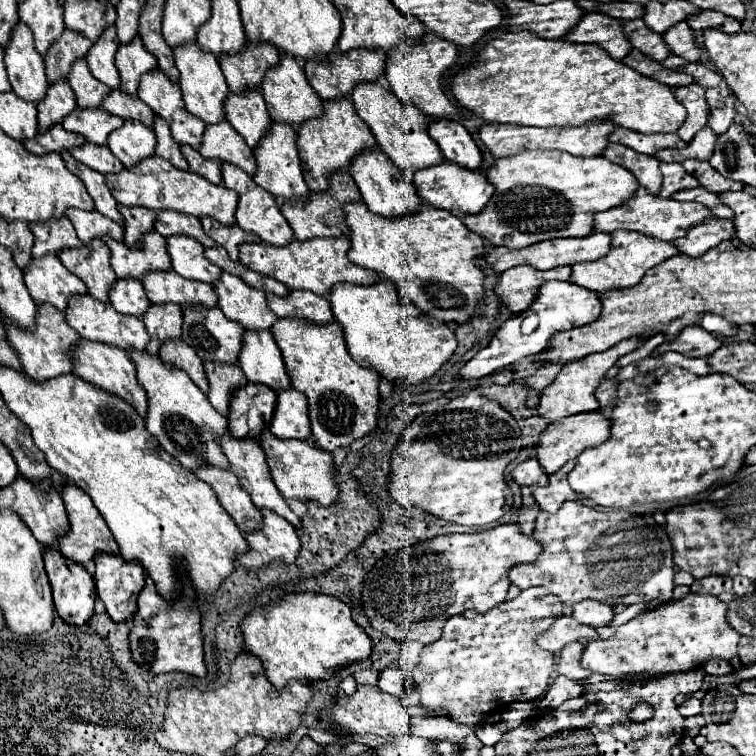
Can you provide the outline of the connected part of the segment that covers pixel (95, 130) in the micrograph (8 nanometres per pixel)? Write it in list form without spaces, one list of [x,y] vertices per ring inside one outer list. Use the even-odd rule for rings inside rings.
[[[79,109],[69,113],[67,119],[61,121],[67,131],[83,135],[87,141],[95,145],[107,145],[107,137],[111,131],[123,125],[121,117],[111,117],[105,109]]]

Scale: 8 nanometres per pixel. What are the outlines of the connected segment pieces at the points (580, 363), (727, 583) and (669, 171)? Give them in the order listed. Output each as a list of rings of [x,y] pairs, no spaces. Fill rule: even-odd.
[[[623,339],[619,341],[617,345],[613,345],[611,349],[607,351],[601,351],[601,353],[591,353],[583,359],[577,359],[577,361],[571,361],[571,363],[565,363],[559,371],[559,375],[555,377],[555,381],[545,387],[541,391],[541,397],[539,397],[539,415],[541,417],[547,417],[549,421],[557,421],[561,417],[569,417],[569,415],[577,415],[577,413],[587,413],[587,411],[595,411],[599,407],[597,399],[595,399],[595,389],[599,387],[599,383],[603,381],[605,373],[615,365],[615,361],[619,357],[623,357],[625,353],[637,349],[643,341],[639,339]]]
[[[707,575],[703,579],[695,579],[695,583],[691,585],[693,593],[709,593],[709,595],[721,595],[723,591],[731,593],[733,589],[733,581],[731,577],[721,577],[721,575]]]
[[[661,163],[661,173],[663,173],[663,187],[657,195],[663,199],[669,199],[673,193],[681,189],[699,185],[699,181],[693,175],[689,175],[681,163]]]

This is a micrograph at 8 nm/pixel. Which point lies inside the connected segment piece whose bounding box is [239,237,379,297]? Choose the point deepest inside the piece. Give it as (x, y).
(316, 265)

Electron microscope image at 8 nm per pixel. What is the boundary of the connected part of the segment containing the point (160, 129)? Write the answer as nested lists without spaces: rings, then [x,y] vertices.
[[[155,115],[153,131],[155,131],[155,135],[157,135],[157,147],[155,147],[155,153],[161,155],[163,159],[171,161],[171,163],[173,163],[175,167],[179,167],[179,169],[189,169],[185,157],[181,155],[179,143],[171,137],[171,131],[169,131],[167,121],[163,121],[159,115]]]

